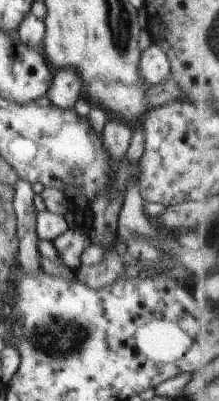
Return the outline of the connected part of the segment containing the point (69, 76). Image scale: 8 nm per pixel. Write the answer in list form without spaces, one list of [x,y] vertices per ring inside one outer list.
[[[58,69],[46,95],[54,107],[75,109],[78,97],[84,93],[83,85],[82,79],[72,69]]]

